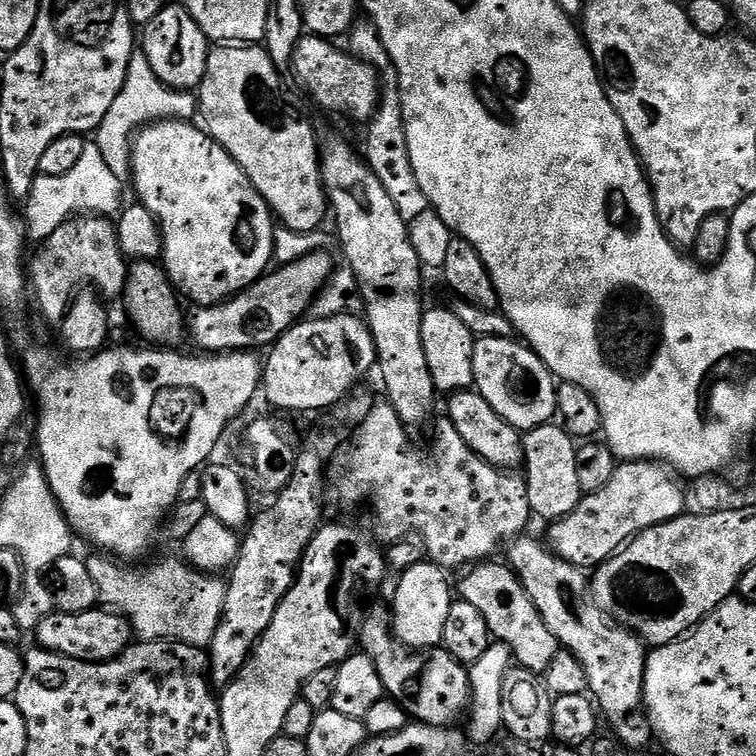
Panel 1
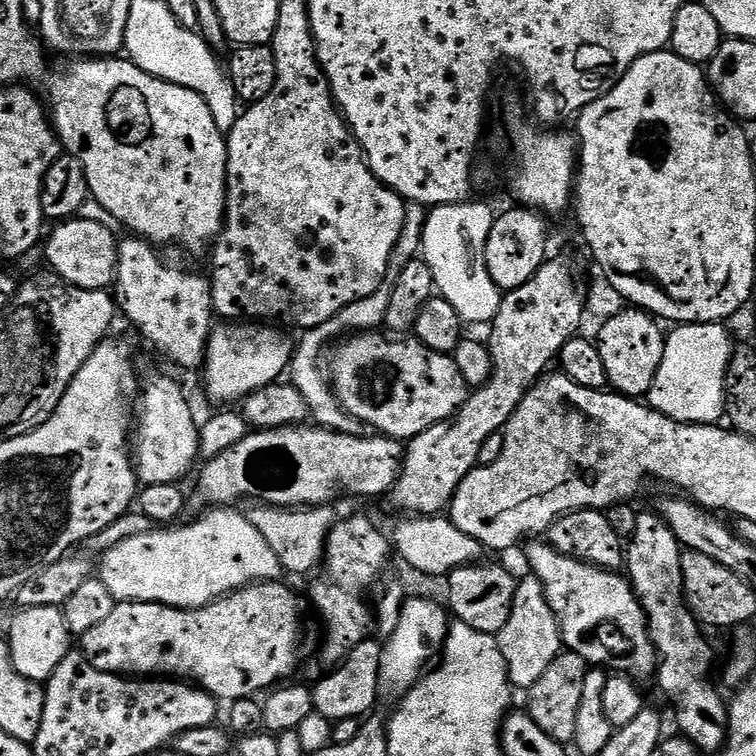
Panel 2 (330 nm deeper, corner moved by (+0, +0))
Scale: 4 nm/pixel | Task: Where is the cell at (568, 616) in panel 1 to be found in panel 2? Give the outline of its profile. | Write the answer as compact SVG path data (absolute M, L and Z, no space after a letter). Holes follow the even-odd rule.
M532 542L528 548L528 564L531 575L536 576L544 587L546 602L554 610L556 620L560 623L560 638L567 651L578 654L589 666L600 670L611 670L616 674L627 674L637 682L651 677L658 668L656 647L648 632L648 616L642 610L636 591L623 575L607 568L596 568L593 564L583 564L569 556L563 556L547 542Z

